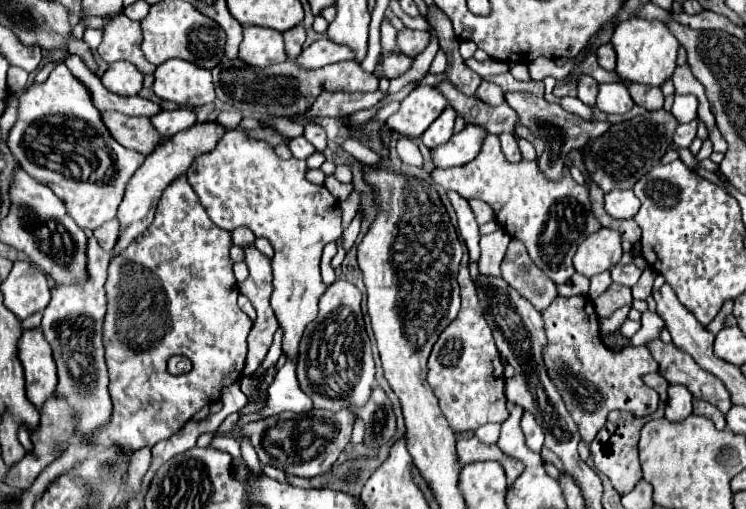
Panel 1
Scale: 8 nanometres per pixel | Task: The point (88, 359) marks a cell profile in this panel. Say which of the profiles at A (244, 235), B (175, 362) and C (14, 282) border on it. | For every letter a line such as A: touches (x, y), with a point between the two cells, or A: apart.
A: apart
B: apart
C: touches (49, 302)

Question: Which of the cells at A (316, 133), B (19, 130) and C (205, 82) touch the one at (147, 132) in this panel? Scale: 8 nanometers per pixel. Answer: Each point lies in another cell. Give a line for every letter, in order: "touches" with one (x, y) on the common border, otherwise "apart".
A: apart
B: touches (116, 140)
C: apart

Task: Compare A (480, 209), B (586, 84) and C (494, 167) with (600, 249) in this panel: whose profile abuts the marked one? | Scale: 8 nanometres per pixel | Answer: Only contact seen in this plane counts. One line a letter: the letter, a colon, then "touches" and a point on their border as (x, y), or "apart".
A: apart
B: apart
C: touches (578, 247)

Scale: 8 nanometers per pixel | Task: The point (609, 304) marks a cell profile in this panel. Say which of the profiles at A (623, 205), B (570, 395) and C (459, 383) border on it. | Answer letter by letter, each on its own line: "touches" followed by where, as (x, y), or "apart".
A: apart
B: touches (595, 310)
C: apart

